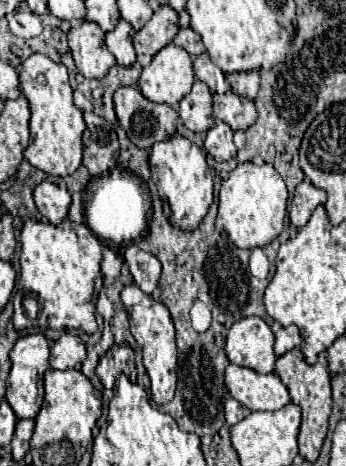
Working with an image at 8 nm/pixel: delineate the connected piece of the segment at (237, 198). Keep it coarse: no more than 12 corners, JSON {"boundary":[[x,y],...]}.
{"boundary":[[269,163],[237,165],[215,227],[241,249],[283,231],[287,187]]}

